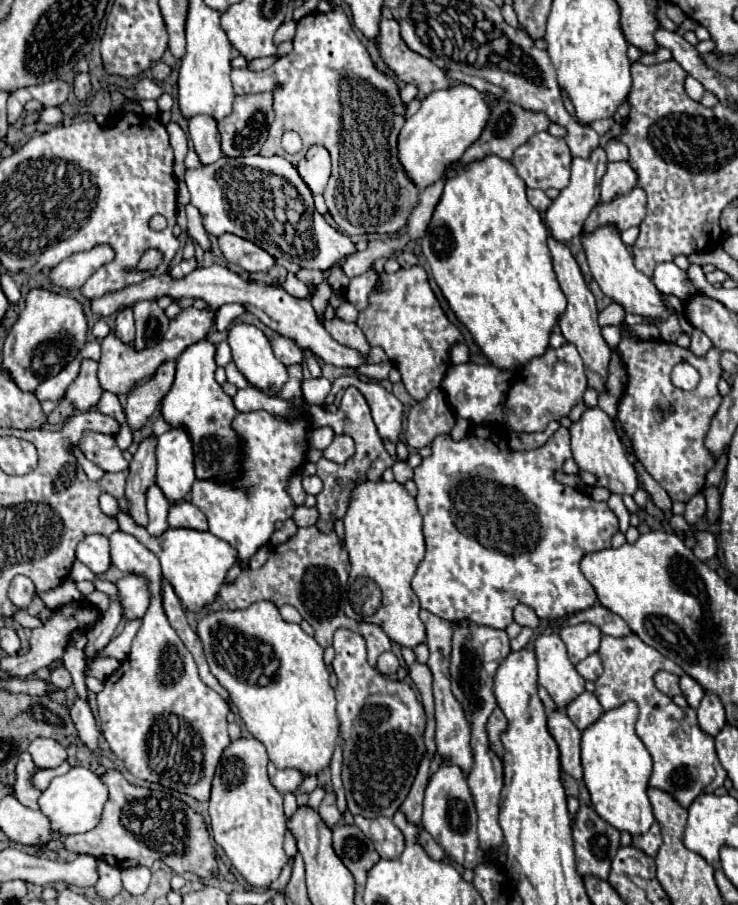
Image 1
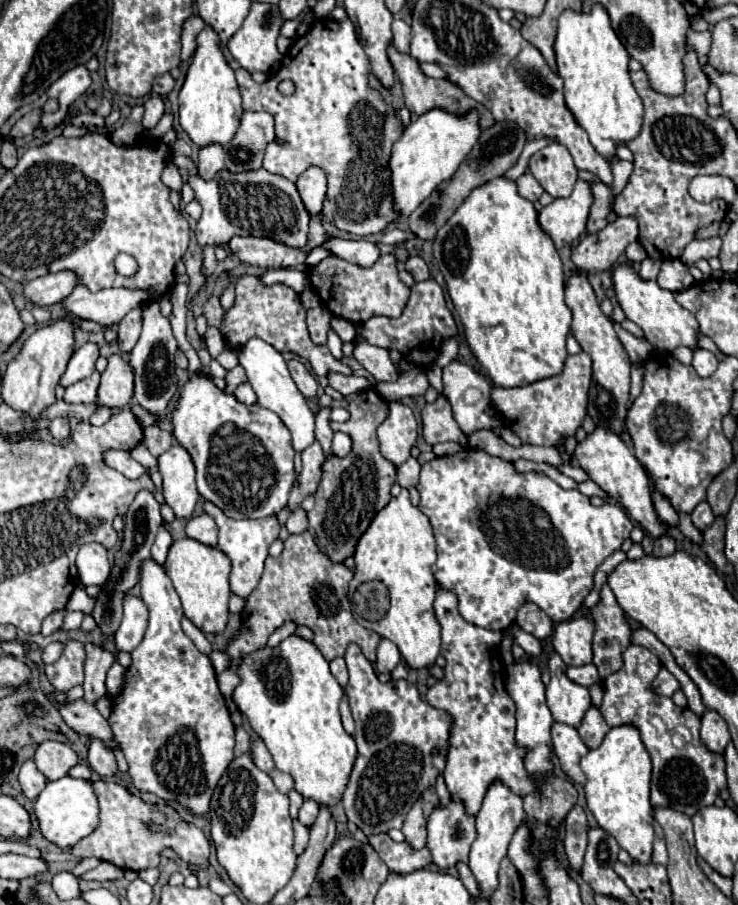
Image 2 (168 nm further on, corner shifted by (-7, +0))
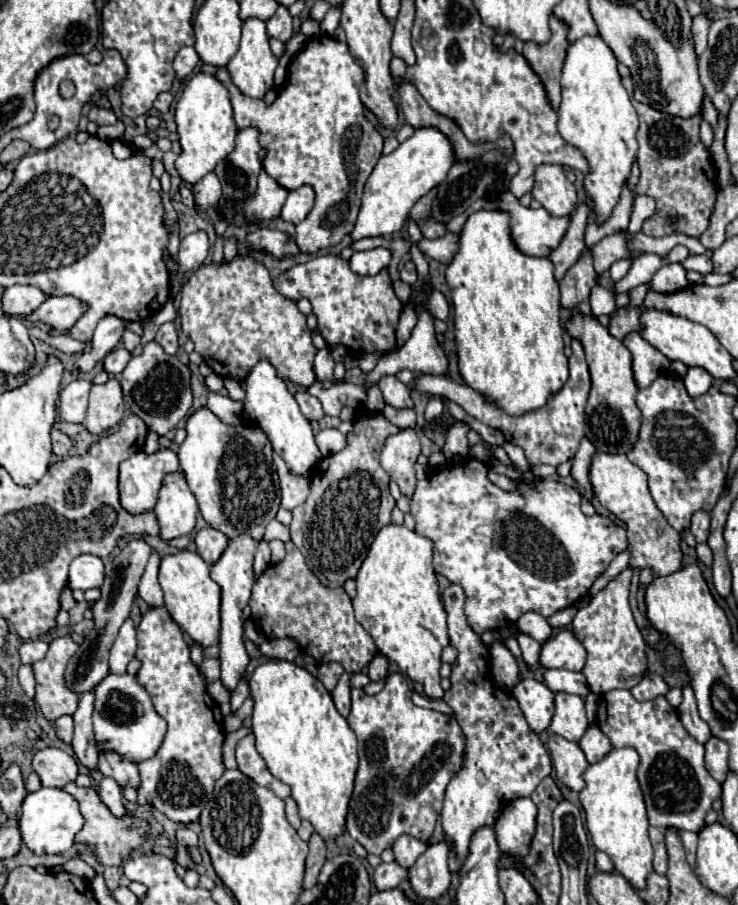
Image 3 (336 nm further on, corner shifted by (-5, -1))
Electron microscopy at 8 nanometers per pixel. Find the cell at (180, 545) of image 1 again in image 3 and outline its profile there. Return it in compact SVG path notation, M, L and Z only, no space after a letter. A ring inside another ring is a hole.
M179 550L175 554L167 554L161 560L159 582L165 592L165 606L171 612L173 620L183 628L185 634L191 636L201 646L211 646L219 642L219 608L221 608L221 586L211 580L211 566L191 550Z

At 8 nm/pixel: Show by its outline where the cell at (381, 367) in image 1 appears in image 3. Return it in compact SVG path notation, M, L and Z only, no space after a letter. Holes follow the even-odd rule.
M235 258L231 264L207 264L201 266L181 290L181 328L195 342L195 350L219 376L245 378L259 358L267 358L277 368L281 378L291 378L299 386L311 386L317 376L313 360L317 348L311 342L311 330L307 328L305 314L299 312L297 302L279 294L267 268L251 258Z

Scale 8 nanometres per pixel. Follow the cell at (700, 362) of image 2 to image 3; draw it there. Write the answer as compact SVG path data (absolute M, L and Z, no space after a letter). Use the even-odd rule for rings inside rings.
M691 366L687 376L683 378L683 382L685 382L685 388L687 388L689 396L695 398L695 396L701 396L709 390L709 386L713 382L713 376L701 366Z

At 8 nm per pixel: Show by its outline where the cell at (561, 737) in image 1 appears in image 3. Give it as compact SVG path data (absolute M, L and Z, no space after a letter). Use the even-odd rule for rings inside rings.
M551 734L549 742L547 742L549 754L551 754L551 762L553 768L557 772L557 778L571 790L581 792L585 788L585 782L581 778L585 766L589 766L583 750L579 748L577 742L571 742L563 736Z

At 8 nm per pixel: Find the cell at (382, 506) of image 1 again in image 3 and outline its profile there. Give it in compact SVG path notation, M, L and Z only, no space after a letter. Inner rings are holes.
M389 522L379 530L375 536L359 572L357 572L357 596L353 598L355 618L357 622L371 634L371 638L377 644L377 650L389 656L399 670L409 676L415 682L421 682L425 686L425 694L431 698L443 698L441 688L441 650L449 644L447 636L447 620L445 610L439 598L439 586L437 576L431 566L433 560L433 542L427 536L417 534L415 530L409 530L405 524Z

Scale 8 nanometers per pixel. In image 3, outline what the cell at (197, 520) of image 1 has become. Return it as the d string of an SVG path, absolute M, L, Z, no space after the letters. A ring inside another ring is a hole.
M205 526L205 528L201 528L201 530L195 534L197 552L199 552L201 558L205 558L205 562L209 562L209 564L217 562L217 558L221 556L221 550L225 550L225 542L227 542L227 536L225 536L221 530L211 528L211 526Z

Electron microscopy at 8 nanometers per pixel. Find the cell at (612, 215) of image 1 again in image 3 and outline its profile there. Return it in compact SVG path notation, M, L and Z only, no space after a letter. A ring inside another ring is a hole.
M587 248L579 260L567 270L565 278L559 282L561 286L561 304L565 308L577 308L579 302L589 298L591 288L599 282L599 274L593 268L593 254Z

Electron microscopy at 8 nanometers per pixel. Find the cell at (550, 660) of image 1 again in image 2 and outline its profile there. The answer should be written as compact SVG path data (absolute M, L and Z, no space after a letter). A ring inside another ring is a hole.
M553 653L549 659L549 673L551 681L547 685L547 705L555 717L555 721L579 727L583 721L583 715L591 707L589 689L573 683L565 675L567 665L563 659Z

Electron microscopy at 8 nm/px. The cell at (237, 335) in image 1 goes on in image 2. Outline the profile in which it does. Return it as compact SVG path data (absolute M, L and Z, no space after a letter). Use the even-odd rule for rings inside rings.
M249 339L247 345L243 347L243 351L239 353L239 365L243 365L245 375L257 395L257 405L277 413L281 417L283 425L287 425L287 429L291 431L293 451L303 453L309 445L313 445L313 441L315 441L315 433L313 433L315 431L315 415L309 409L305 397L299 393L295 381L291 381L291 375L289 375L283 355L279 351L275 351L263 339Z

